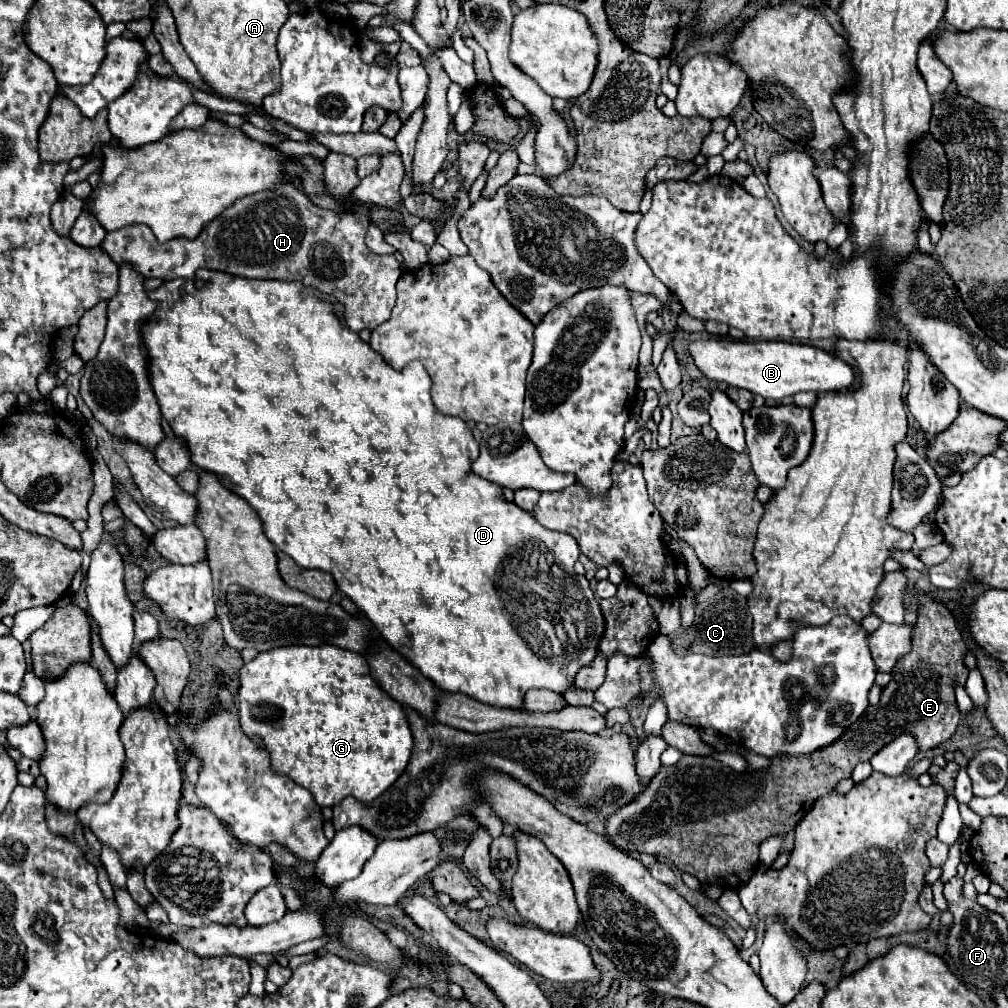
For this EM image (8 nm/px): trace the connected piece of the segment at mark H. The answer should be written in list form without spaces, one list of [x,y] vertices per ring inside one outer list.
[[[278,184],[272,190],[256,192],[252,196],[244,196],[236,200],[230,208],[226,208],[220,216],[216,216],[210,224],[202,228],[202,232],[194,238],[174,238],[174,260],[160,260],[154,250],[162,248],[158,240],[154,240],[154,234],[150,228],[142,224],[126,226],[114,232],[114,242],[118,242],[120,250],[124,254],[142,258],[142,260],[114,260],[114,264],[130,264],[136,272],[148,278],[160,278],[160,280],[174,280],[174,278],[192,278],[196,270],[208,268],[208,270],[222,270],[232,276],[244,276],[244,278],[260,278],[260,280],[300,280],[304,286],[314,286],[320,294],[330,294],[338,298],[344,306],[344,320],[350,326],[350,330],[360,332],[364,328],[374,330],[382,322],[390,318],[390,312],[396,304],[396,282],[402,274],[400,264],[394,256],[380,256],[374,254],[366,242],[366,230],[370,226],[370,220],[364,214],[354,212],[332,212],[322,210],[314,206],[304,192],[300,192],[292,184]]]

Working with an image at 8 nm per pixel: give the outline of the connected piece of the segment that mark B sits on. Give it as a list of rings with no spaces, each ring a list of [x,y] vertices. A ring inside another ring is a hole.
[[[724,338],[696,340],[688,346],[696,368],[714,382],[736,386],[762,398],[788,398],[802,390],[840,392],[850,390],[854,372],[842,360],[808,344],[790,344],[784,340],[733,341]]]

